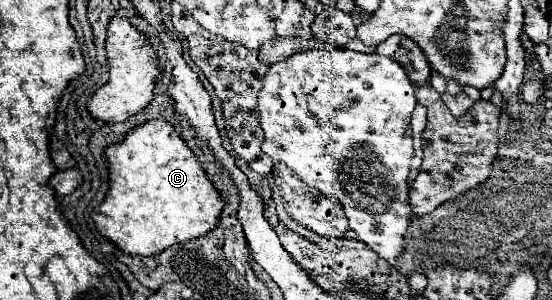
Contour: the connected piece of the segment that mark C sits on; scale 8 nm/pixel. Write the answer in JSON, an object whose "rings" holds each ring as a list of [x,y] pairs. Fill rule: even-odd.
{"rings":[[[147,120],[135,126],[133,130],[129,130],[129,134],[125,134],[123,140],[107,146],[105,156],[109,170],[109,192],[91,218],[97,230],[113,244],[117,244],[117,248],[121,248],[123,252],[133,256],[151,256],[177,242],[199,238],[217,226],[225,202],[211,186],[195,154],[187,148],[187,144],[169,122]]]}

